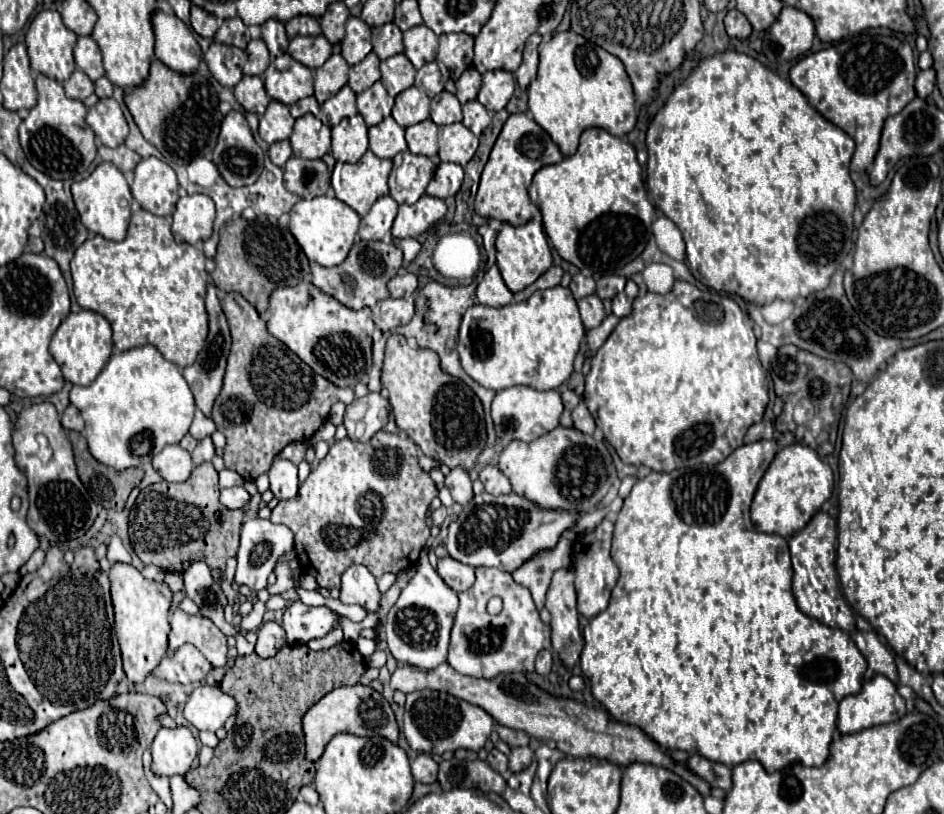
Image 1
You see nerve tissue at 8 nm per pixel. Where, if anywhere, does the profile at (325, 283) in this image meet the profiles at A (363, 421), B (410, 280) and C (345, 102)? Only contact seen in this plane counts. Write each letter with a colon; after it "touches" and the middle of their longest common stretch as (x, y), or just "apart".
A: apart
B: touches (387, 283)
C: apart

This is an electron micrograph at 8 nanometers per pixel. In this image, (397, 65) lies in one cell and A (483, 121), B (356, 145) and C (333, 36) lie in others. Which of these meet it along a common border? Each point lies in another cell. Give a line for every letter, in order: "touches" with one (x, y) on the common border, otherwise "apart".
A: apart
B: apart
C: apart

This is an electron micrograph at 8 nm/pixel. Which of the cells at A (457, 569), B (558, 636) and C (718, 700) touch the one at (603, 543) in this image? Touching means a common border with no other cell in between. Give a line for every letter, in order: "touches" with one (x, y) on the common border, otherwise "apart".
A: apart
B: touches (575, 592)
C: touches (617, 577)

